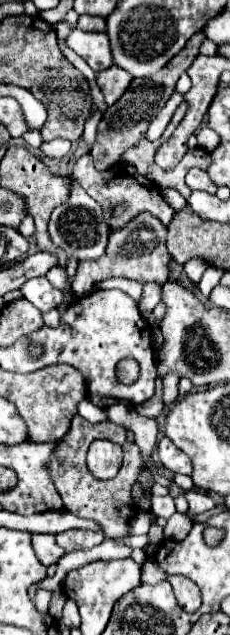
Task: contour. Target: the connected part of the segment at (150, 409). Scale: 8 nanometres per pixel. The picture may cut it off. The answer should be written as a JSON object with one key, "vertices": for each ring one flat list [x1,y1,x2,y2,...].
{"vertices":[[157,379,157,389,155,389,155,395,147,401,147,403,143,403,143,405,139,405,137,407,137,413,139,415,145,415,145,417,157,417,161,411,163,411,163,399,161,399,161,383,159,383,159,379]]}

